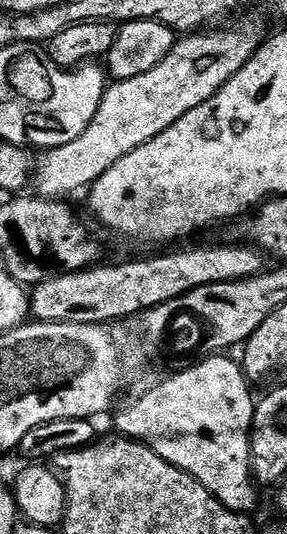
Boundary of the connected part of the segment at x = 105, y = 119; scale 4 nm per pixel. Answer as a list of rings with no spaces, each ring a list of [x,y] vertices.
[[[238,24],[235,28],[224,29],[223,32],[214,31],[218,30],[203,30],[183,35],[174,43],[164,62],[160,62],[160,66],[152,66],[148,74],[136,74],[136,78],[111,83],[102,95],[102,101],[96,110],[96,118],[92,118],[88,130],[84,130],[84,134],[80,134],[76,142],[68,142],[68,146],[51,148],[43,155],[46,156],[43,160],[37,161],[36,171],[32,177],[33,187],[38,187],[37,195],[42,198],[70,198],[66,196],[80,191],[81,188],[82,191],[89,189],[90,185],[95,184],[103,174],[112,170],[112,166],[116,166],[116,162],[120,162],[124,154],[132,154],[132,150],[144,146],[144,142],[152,142],[156,134],[164,134],[168,126],[180,122],[180,118],[184,118],[188,110],[196,110],[196,106],[208,102],[208,98],[219,92],[264,43],[264,35],[262,36],[262,30],[258,26],[250,28]]]

